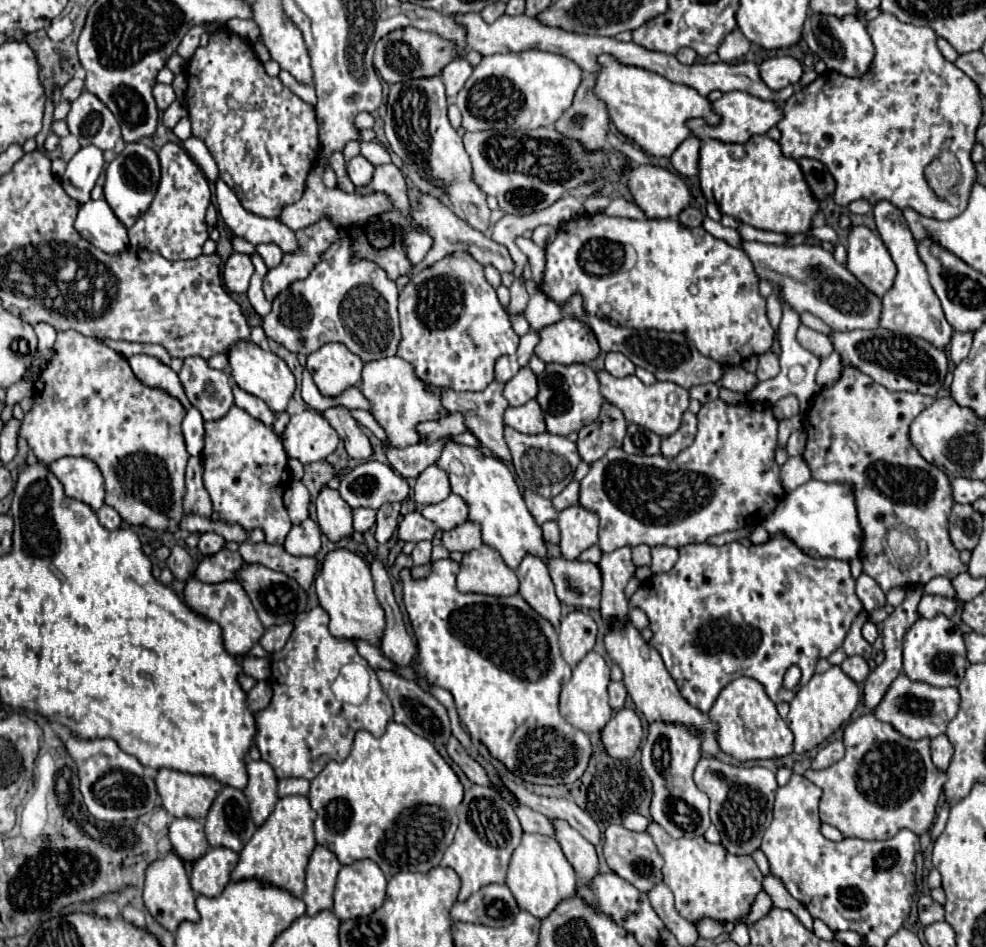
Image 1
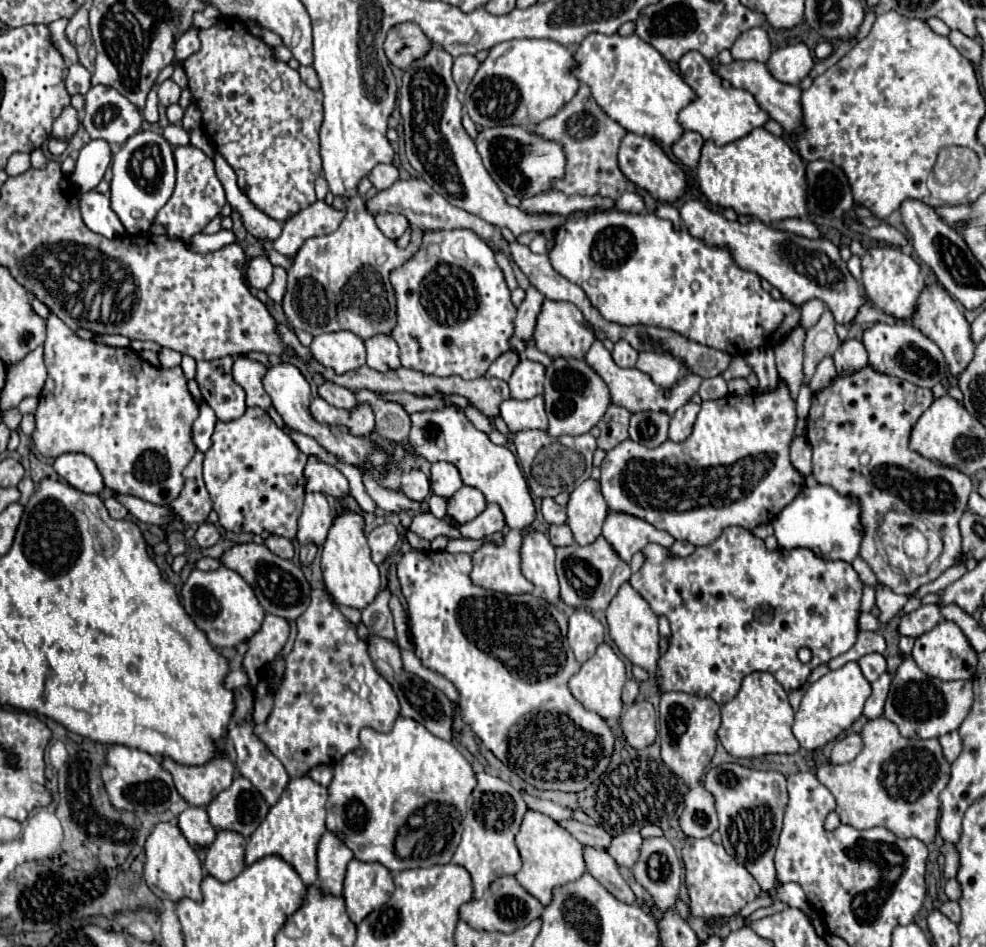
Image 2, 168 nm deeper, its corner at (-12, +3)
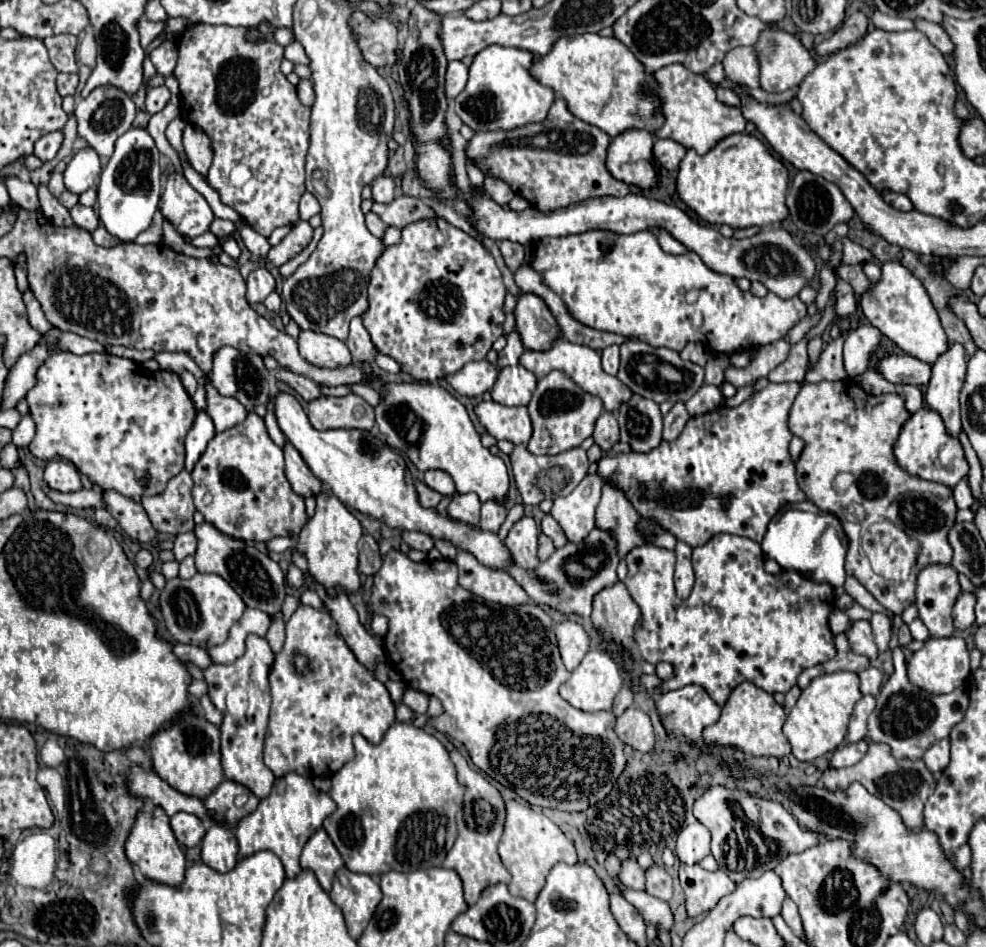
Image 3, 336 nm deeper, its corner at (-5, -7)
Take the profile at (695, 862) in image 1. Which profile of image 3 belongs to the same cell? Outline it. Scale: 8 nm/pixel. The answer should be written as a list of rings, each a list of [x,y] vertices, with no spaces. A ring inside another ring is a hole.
[[[681,864],[679,866],[679,880],[685,890],[687,900],[687,914],[701,916],[717,906],[717,902],[731,894],[737,884],[723,872],[723,870],[703,870],[699,864]]]

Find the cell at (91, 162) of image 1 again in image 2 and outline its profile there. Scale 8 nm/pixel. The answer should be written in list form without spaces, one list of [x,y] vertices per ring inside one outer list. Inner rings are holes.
[[[90,140],[88,144],[84,144],[76,160],[76,168],[70,176],[76,192],[84,194],[94,190],[102,180],[106,168],[110,166],[110,160],[112,160],[112,154],[106,140]]]

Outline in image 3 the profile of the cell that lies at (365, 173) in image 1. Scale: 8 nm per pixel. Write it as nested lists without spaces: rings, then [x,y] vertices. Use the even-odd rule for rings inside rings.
[[[379,176],[371,182],[375,202],[391,202],[395,198],[395,182],[391,176]]]

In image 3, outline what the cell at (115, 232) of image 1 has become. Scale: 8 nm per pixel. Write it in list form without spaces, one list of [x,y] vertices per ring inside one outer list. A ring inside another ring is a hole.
[[[77,204],[77,206],[71,208],[71,218],[73,218],[73,222],[75,222],[79,228],[83,228],[83,230],[87,230],[87,232],[93,232],[93,230],[99,228],[99,216],[95,214],[93,208],[87,208],[87,206]]]

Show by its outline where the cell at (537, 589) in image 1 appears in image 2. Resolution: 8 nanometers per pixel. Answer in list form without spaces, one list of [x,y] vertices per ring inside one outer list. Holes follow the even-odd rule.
[[[526,530],[520,544],[522,574],[538,588],[552,604],[560,600],[560,586],[554,570],[554,546],[538,530]]]

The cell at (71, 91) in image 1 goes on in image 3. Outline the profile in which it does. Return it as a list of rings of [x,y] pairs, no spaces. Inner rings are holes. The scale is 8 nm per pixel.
[[[59,74],[59,76],[57,76],[57,90],[59,90],[59,94],[61,94],[63,98],[75,94],[77,82],[79,82],[79,76],[77,76],[77,74]]]

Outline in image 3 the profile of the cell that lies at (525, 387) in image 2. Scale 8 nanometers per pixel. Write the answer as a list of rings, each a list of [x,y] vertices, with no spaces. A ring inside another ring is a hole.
[[[521,364],[507,366],[499,372],[499,378],[491,388],[491,398],[503,406],[527,406],[535,384],[535,374],[525,370]]]

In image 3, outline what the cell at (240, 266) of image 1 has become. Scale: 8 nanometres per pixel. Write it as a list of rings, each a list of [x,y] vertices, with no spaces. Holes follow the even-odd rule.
[[[257,268],[247,278],[247,300],[249,304],[263,302],[275,290],[275,280],[267,268]]]

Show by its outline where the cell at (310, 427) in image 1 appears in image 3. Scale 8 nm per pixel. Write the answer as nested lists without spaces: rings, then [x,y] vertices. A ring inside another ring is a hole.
[[[355,394],[343,398],[321,396],[307,406],[307,416],[313,428],[331,430],[331,428],[359,428],[371,430],[375,426],[373,408]]]

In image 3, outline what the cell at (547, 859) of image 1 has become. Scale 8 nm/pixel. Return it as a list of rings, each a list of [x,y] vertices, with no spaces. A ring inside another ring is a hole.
[[[515,800],[507,802],[507,822],[505,822],[505,832],[501,836],[501,842],[499,842],[499,856],[505,868],[513,876],[509,882],[509,892],[529,902],[537,900],[537,894],[545,886],[547,874],[557,862],[565,862],[571,866],[577,864],[575,846],[559,830],[559,826],[551,822],[543,812],[531,810],[529,806],[523,806]]]

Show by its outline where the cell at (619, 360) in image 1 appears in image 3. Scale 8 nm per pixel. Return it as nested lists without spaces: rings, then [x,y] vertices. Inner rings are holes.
[[[609,346],[601,352],[601,358],[603,358],[603,370],[607,374],[617,374],[619,372],[619,362],[621,362],[621,356],[619,356],[619,346]]]

